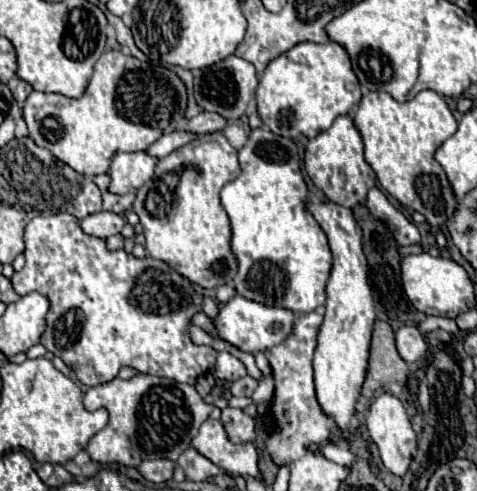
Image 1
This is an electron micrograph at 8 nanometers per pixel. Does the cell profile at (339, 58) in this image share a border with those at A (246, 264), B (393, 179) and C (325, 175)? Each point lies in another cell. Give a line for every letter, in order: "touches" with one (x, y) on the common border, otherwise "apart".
A: touches (279, 134)
B: touches (358, 102)
C: touches (329, 126)

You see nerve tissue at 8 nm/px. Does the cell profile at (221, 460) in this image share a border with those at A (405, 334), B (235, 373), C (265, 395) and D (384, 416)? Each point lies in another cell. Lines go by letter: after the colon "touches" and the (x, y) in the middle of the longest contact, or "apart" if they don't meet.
A: apart
B: apart
C: apart
D: apart

